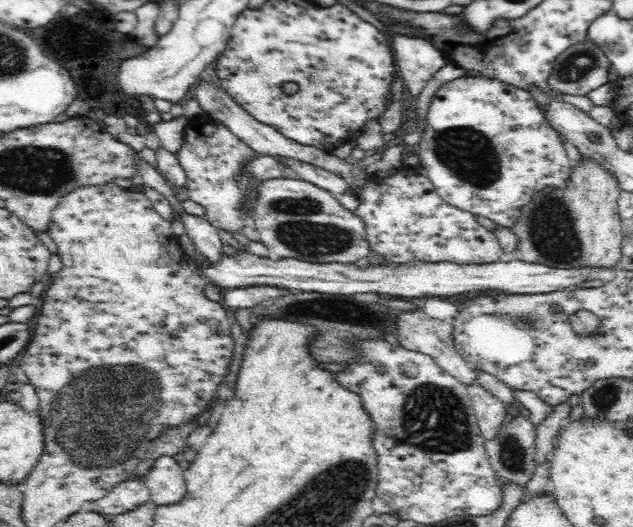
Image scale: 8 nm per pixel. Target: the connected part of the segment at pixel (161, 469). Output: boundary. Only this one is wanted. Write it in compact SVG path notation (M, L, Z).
M173 455L157 457L142 479L151 490L152 501L156 502L157 506L175 505L179 500L183 500L186 494L184 472Z

